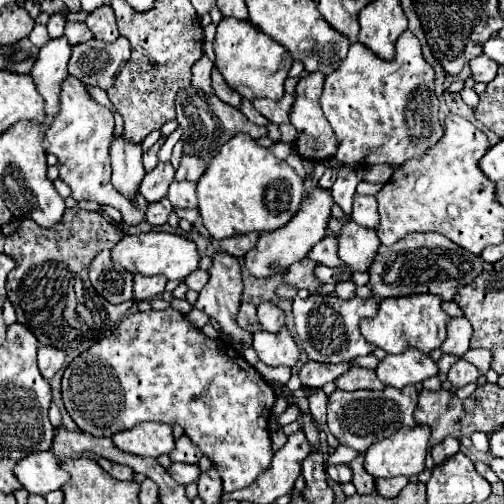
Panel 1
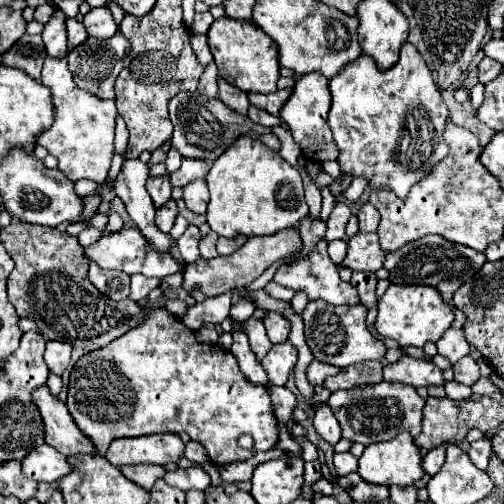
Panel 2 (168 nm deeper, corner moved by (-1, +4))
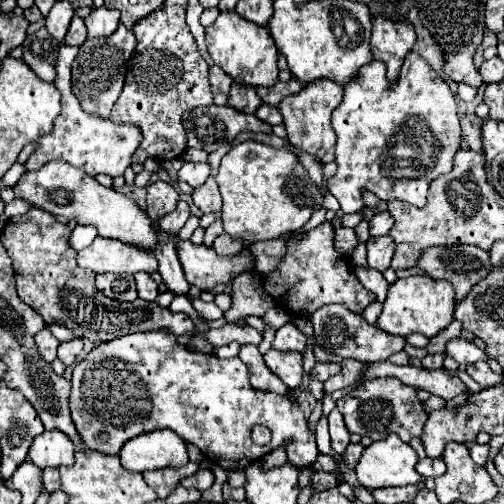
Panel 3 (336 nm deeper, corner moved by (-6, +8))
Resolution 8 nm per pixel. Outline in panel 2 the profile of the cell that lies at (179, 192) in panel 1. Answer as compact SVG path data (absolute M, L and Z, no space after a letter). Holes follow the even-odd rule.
M193 180L187 186L183 186L183 200L191 212L205 214L209 204L209 190L205 180Z

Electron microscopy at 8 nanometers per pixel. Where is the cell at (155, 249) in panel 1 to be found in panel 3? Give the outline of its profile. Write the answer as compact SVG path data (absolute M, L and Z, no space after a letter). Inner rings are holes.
M98 236L92 246L78 252L78 266L92 272L112 272L112 274L136 274L136 272L156 272L158 260L152 252L126 244L114 238Z

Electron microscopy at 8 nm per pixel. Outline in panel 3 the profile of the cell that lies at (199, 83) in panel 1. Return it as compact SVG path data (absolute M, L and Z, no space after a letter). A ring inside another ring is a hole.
M220 66L210 68L210 86L212 86L212 94L214 94L214 104L224 106L228 102L230 84L232 84L232 78Z

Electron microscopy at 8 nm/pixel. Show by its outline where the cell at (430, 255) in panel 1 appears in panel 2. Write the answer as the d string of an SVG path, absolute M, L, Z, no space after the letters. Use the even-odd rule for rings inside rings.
M429 234L423 236L417 242L405 244L397 252L389 252L385 258L385 268L391 272L393 284L425 284L433 286L441 292L443 300L451 304L451 298L459 286L463 286L467 280L471 280L481 266L485 264L485 256L481 252L473 252L471 248L465 248L461 244L451 244L449 240L443 240L441 236Z

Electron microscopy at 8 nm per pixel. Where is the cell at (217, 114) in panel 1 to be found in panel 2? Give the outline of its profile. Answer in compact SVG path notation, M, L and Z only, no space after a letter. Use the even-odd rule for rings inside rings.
M179 92L169 102L169 116L173 122L173 148L179 150L185 158L201 158L215 162L239 136L243 134L269 134L271 128L251 122L247 116L229 110L219 98L201 96L199 92Z

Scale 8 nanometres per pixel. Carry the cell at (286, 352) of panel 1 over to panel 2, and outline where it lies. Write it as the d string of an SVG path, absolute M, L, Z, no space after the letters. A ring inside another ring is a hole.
M291 342L277 344L269 350L269 354L261 360L261 366L265 368L271 384L275 386L285 386L289 372L293 370L297 362L297 350Z

